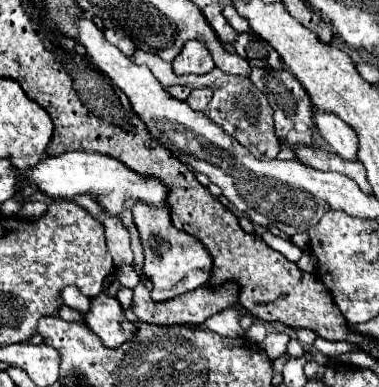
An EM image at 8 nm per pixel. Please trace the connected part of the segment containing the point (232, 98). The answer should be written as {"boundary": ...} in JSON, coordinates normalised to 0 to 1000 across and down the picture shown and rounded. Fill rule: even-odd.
{"boundary":[[[356,121],[346,158],[361,168],[393,173],[430,225],[451,225],[451,220],[488,220],[499,230],[551,225],[562,235],[562,256],[546,276],[546,297],[594,344],[604,344],[625,370],[636,370],[646,385],[657,385],[662,401],[673,401],[678,411],[694,411],[694,416],[720,411],[741,390],[741,364],[731,359],[726,333],[720,333],[720,282],[715,282],[710,261],[699,256],[699,245],[689,245],[689,235],[652,199],[599,194],[599,189],[578,183],[573,173],[541,194],[462,194],[451,163],[425,158],[425,147],[414,147],[414,137],[393,137],[393,132],[377,132],[367,121]]]}

